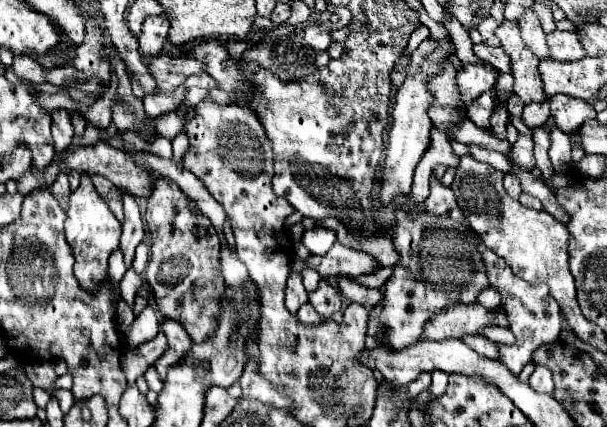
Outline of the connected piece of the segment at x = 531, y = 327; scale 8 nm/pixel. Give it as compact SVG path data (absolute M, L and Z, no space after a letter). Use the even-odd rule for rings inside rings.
M480 245L478 251L482 251L490 285L500 289L500 293L502 293L502 307L504 307L504 311L508 315L508 329L516 337L516 345L500 345L500 361L510 371L514 371L514 375L518 375L522 371L522 367L530 361L530 355L532 355L532 351L536 347L560 341L560 333L562 333L560 307L552 299L552 295L548 293L546 285L528 285L524 279L518 279L510 271L506 261L500 259L498 255L494 255L494 251L490 251L484 245Z

